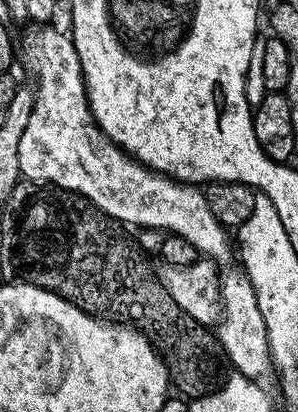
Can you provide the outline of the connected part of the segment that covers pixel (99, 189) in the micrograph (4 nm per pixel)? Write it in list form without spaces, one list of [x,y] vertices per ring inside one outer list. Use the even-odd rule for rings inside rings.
[[[33,24],[30,27],[19,38],[19,62],[37,77],[31,121],[23,132],[23,140],[19,140],[22,179],[82,194],[114,223],[150,226],[153,230],[177,234],[187,240],[187,244],[195,244],[198,255],[224,268],[219,274],[223,313],[215,333],[228,365],[230,362],[232,369],[247,376],[249,381],[265,384],[275,374],[275,367],[269,351],[263,312],[259,312],[255,288],[251,288],[244,269],[229,266],[235,262],[235,250],[230,235],[229,238],[225,235],[228,234],[226,227],[221,226],[211,213],[204,189],[197,184],[177,182],[157,170],[149,170],[120,150],[101,131],[91,112],[79,52],[75,52],[72,37],[66,31],[64,34],[56,30],[53,24]]]

